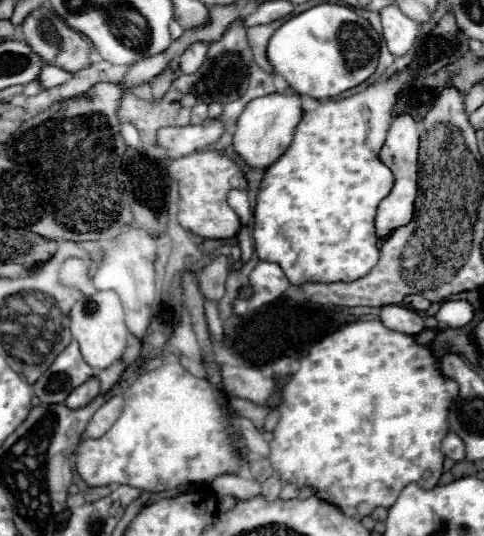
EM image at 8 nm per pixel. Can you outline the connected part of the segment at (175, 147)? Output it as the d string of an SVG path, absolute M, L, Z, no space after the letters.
M207 119L199 125L161 129L157 135L157 145L169 159L179 159L213 145L223 133L225 123L221 119Z

